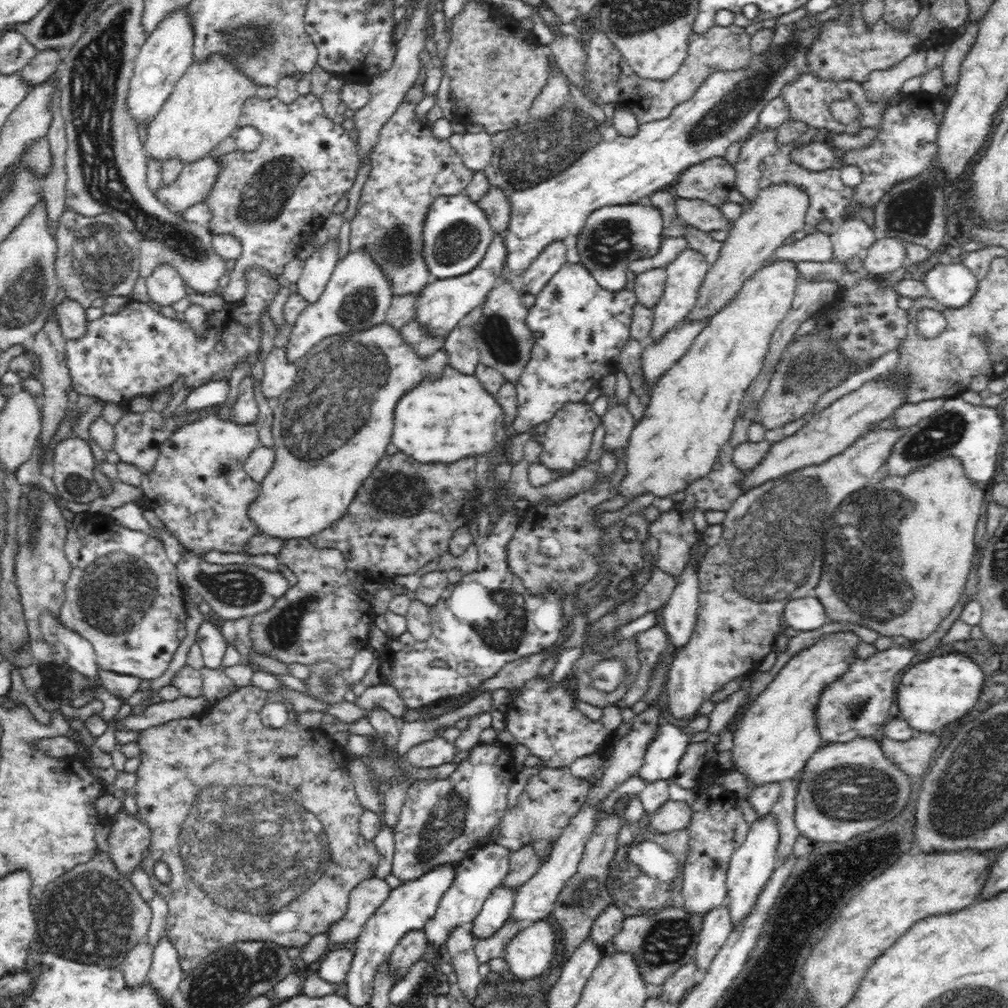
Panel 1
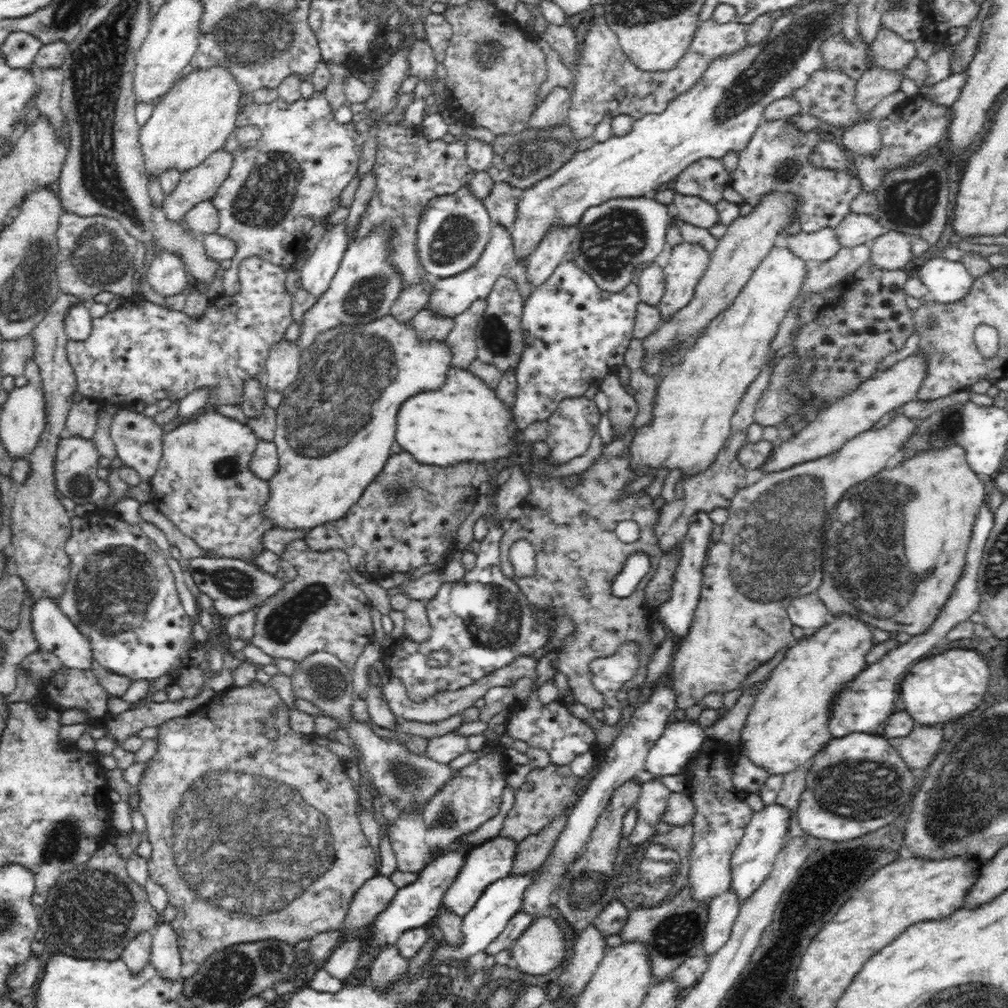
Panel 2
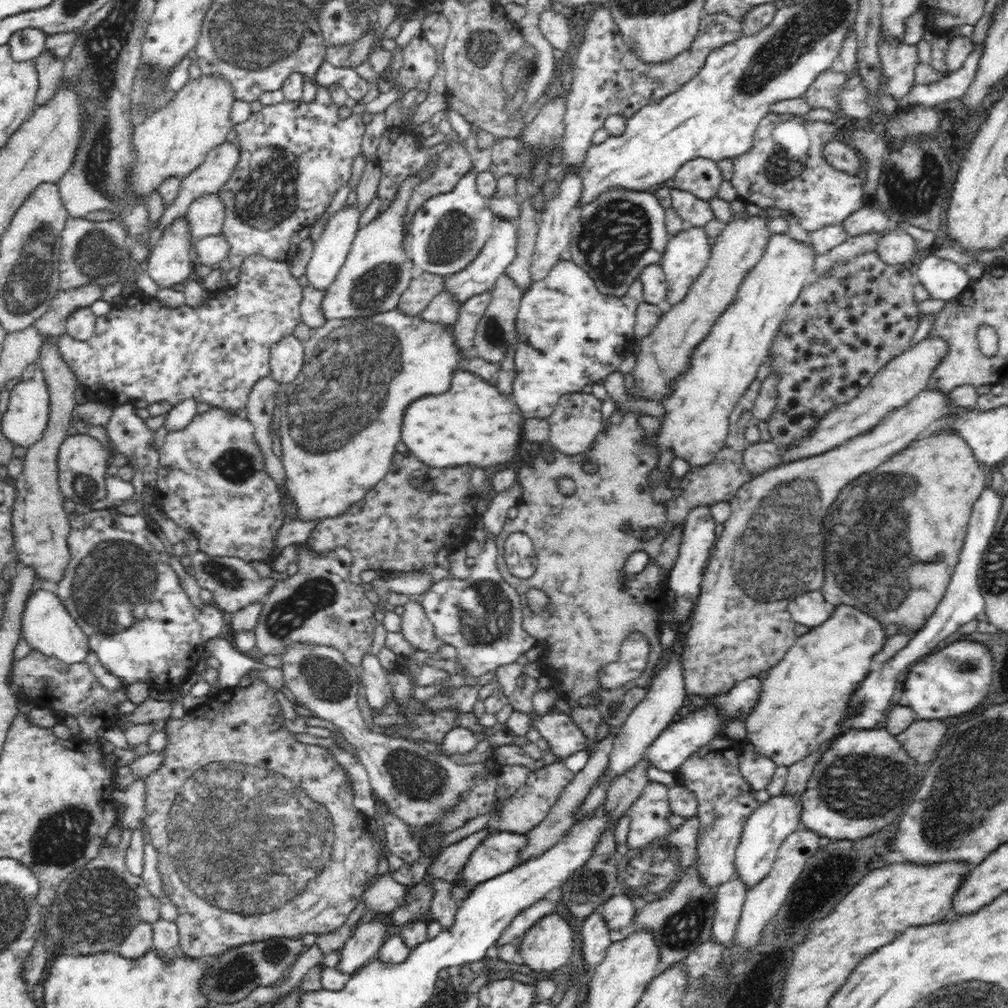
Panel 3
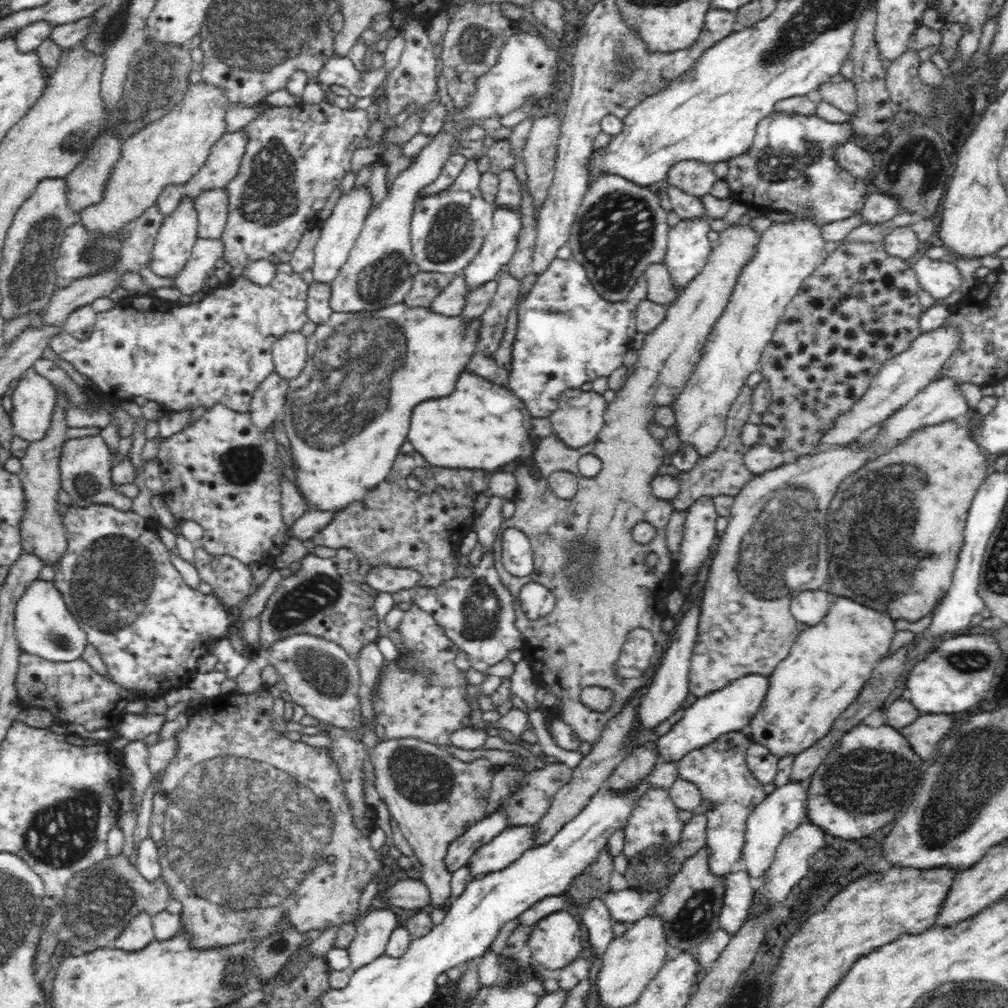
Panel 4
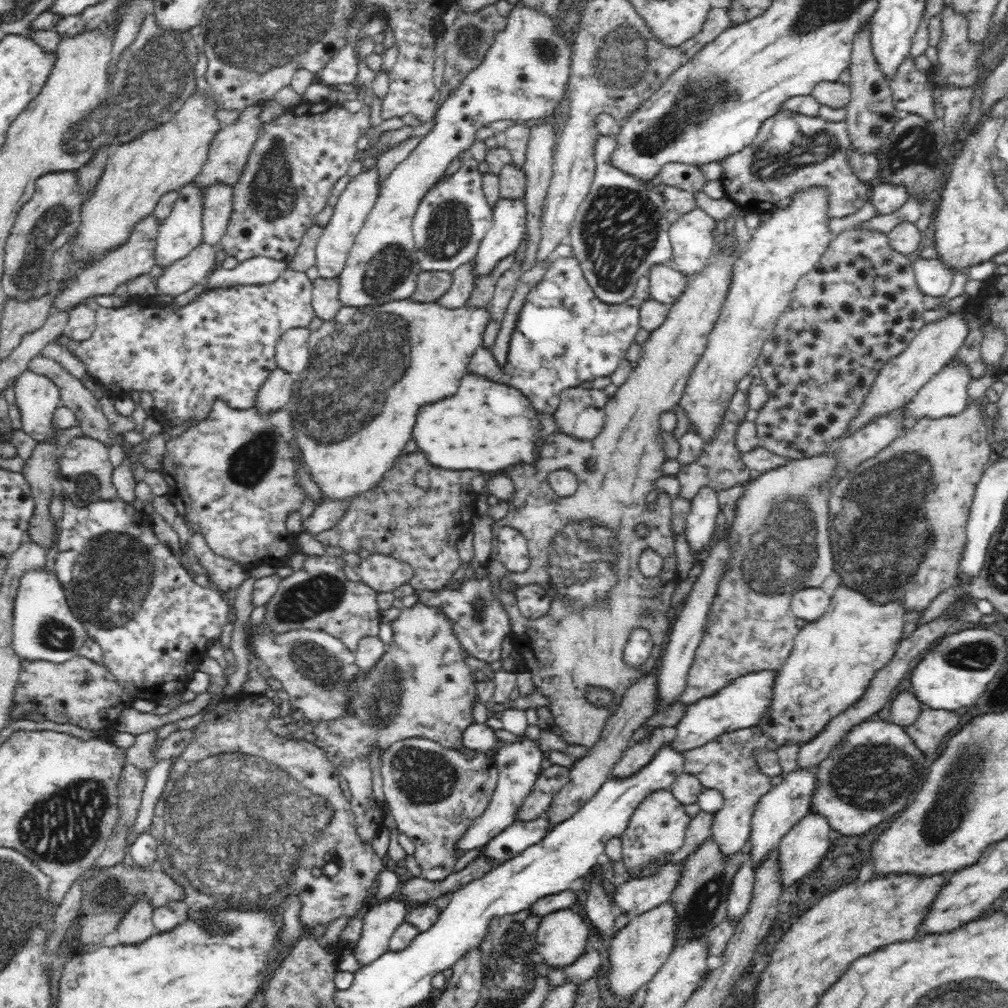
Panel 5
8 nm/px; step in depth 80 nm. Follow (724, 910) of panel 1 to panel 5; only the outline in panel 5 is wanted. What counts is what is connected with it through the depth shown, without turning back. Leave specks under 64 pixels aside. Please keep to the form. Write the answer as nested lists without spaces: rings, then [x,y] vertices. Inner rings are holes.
[[[750,864],[739,868],[732,878],[728,900],[726,900],[726,916],[732,923],[738,922],[748,910],[755,881],[755,872]]]

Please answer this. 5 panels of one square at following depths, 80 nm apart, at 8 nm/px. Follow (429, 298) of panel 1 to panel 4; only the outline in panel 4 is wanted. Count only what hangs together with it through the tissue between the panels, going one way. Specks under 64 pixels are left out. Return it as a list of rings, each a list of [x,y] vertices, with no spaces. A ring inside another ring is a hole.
[[[502,207],[495,209],[492,228],[483,240],[478,254],[460,272],[460,275],[464,277],[464,283],[466,283],[469,294],[470,292],[474,292],[476,288],[480,288],[480,285],[496,280],[504,266],[512,260],[518,244],[518,236],[521,234],[521,227],[521,212],[519,210]]]

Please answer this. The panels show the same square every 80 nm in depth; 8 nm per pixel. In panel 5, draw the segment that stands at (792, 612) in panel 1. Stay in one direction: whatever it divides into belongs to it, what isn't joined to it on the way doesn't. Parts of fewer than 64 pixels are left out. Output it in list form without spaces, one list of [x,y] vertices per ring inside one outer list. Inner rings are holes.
[[[804,586],[791,596],[790,608],[796,618],[811,623],[826,612],[830,601],[830,596],[819,586]]]

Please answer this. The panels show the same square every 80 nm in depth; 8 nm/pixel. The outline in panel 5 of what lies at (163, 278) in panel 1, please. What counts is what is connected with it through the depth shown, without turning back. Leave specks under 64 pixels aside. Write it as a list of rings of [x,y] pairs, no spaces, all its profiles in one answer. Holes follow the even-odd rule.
[[[190,182],[179,189],[172,212],[160,222],[157,242],[154,250],[156,265],[163,271],[177,260],[190,254],[193,248],[203,241],[202,208],[204,207],[204,189]]]

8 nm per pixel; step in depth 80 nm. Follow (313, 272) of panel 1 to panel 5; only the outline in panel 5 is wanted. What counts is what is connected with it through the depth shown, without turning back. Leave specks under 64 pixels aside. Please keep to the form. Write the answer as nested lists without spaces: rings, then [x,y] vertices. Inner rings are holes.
[[[373,167],[372,170],[361,172],[346,183],[345,189],[334,206],[329,222],[323,227],[322,234],[318,238],[318,242],[316,242],[315,266],[320,277],[336,279],[342,272],[356,235],[360,232],[366,217],[370,214],[377,201],[379,191],[376,182],[378,182],[378,172],[376,167]]]

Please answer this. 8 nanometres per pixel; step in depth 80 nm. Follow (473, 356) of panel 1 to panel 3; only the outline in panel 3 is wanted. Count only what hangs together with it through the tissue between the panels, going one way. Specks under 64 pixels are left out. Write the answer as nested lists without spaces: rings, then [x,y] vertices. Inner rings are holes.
[[[480,294],[472,300],[461,304],[455,324],[452,326],[452,333],[456,339],[457,347],[461,350],[461,361],[474,356],[474,337],[480,319],[486,312],[491,302],[492,294]]]

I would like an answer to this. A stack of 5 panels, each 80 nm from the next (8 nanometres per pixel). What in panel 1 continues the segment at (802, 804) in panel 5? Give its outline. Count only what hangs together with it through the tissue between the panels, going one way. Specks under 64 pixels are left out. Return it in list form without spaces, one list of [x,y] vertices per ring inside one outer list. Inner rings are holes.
[[[768,813],[761,821],[755,821],[752,828],[747,832],[747,837],[735,850],[732,855],[727,870],[726,888],[726,907],[730,909],[730,923],[732,932],[741,922],[753,911],[760,893],[770,880],[774,869],[778,867],[778,829],[772,819],[772,813]]]

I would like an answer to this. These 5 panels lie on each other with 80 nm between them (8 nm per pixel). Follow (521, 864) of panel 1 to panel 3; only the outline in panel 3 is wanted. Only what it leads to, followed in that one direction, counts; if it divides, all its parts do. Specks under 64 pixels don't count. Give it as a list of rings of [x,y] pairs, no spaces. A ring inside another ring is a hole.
[[[616,731],[611,733],[606,739],[597,742],[593,751],[590,752],[590,758],[584,765],[584,768],[578,774],[575,774],[574,780],[566,786],[564,792],[558,797],[556,804],[552,806],[548,816],[540,823],[537,824],[532,830],[529,830],[526,834],[526,846],[520,850],[518,859],[520,863],[530,860],[531,858],[538,857],[539,854],[545,853],[547,849],[550,849],[566,832],[574,825],[574,810],[584,802],[586,794],[590,792],[590,788],[598,782],[598,780],[604,775],[604,772],[609,768],[608,760],[610,752],[612,752],[612,742]]]

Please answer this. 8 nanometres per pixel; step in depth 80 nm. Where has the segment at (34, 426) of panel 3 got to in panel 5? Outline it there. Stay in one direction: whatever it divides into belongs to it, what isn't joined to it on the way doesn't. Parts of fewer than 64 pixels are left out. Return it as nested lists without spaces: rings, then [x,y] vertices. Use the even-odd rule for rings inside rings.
[[[30,370],[24,371],[12,382],[15,405],[21,419],[21,429],[33,443],[48,439],[54,430],[53,416],[62,405],[61,389],[49,377],[42,377]]]

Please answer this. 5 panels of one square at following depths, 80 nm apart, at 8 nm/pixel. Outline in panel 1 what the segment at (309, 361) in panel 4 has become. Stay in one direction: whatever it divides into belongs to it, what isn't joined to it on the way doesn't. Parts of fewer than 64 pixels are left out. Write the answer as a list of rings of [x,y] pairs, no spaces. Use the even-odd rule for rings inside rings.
[[[380,323],[351,335],[340,333],[326,337],[298,359],[293,387],[271,404],[274,462],[259,483],[261,490],[257,500],[248,510],[249,520],[257,526],[259,535],[283,540],[283,543],[300,538],[309,540],[342,519],[357,496],[357,490],[385,458],[386,446],[392,436],[392,414],[396,402],[404,392],[418,382],[424,382],[428,376],[437,378],[448,365],[448,358],[443,348],[422,358],[401,336],[399,329]]]

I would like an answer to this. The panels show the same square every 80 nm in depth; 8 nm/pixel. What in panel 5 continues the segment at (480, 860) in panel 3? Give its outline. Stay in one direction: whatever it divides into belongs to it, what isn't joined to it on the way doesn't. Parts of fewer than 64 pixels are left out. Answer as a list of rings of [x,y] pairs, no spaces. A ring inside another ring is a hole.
[[[544,815],[533,821],[514,821],[488,844],[482,846],[480,857],[490,859],[490,863],[494,863],[494,866],[504,864],[529,846],[541,841],[548,833],[546,828],[548,828],[548,819]]]

